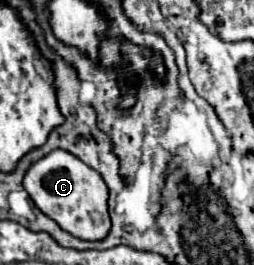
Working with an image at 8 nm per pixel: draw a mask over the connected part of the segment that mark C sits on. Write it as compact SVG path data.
M52 151L30 167L24 179L34 205L50 219L54 219L66 233L84 241L102 241L108 237L112 221L108 213L108 187L98 171L82 163L68 151Z

